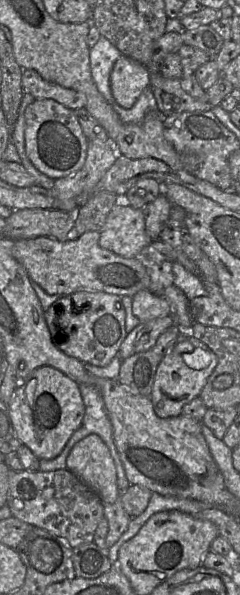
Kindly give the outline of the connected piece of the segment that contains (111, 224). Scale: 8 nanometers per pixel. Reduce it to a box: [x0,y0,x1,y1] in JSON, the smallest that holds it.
[99,200,152,258]

